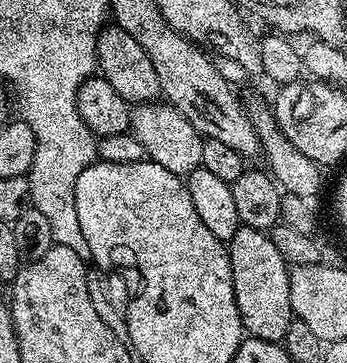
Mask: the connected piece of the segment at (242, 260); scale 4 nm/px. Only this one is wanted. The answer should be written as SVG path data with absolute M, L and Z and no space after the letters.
M240 225L235 236L229 240L229 250L233 269L233 293L237 297L237 309L241 313L244 332L252 339L283 343L293 320L289 264L283 260L281 253L277 253L277 245L273 245L270 234L252 227Z

